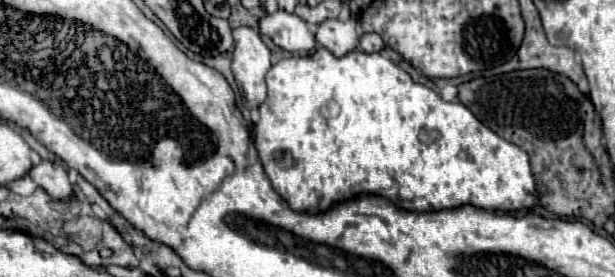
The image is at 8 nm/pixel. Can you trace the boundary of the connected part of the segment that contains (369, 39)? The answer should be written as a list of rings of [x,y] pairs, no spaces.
[[[362,34],[358,48],[364,52],[380,52],[384,48],[384,42],[378,34]]]

